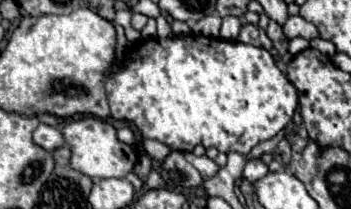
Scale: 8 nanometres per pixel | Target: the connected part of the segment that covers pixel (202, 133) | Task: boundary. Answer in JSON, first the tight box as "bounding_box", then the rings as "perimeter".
{"bounding_box":[106,35,298,155],"perimeter":[[[186,35],[186,37],[170,37],[170,39],[152,39],[152,41],[144,41],[140,45],[134,47],[134,51],[130,53],[128,61],[124,63],[124,67],[120,69],[118,75],[110,77],[106,81],[106,93],[108,93],[108,101],[110,101],[110,111],[114,119],[128,119],[134,121],[134,125],[140,129],[140,133],[148,139],[156,139],[162,141],[164,145],[176,149],[176,151],[192,151],[196,145],[204,145],[204,147],[216,147],[220,153],[242,153],[248,155],[252,147],[256,147],[258,143],[272,139],[278,131],[282,131],[294,115],[294,109],[298,105],[298,93],[294,91],[294,85],[286,79],[286,75],[278,69],[276,61],[272,59],[270,51],[262,49],[262,47],[254,47],[248,43],[240,43],[240,41],[226,41],[226,55],[216,51],[216,43],[218,39],[208,39],[202,35]]]}

